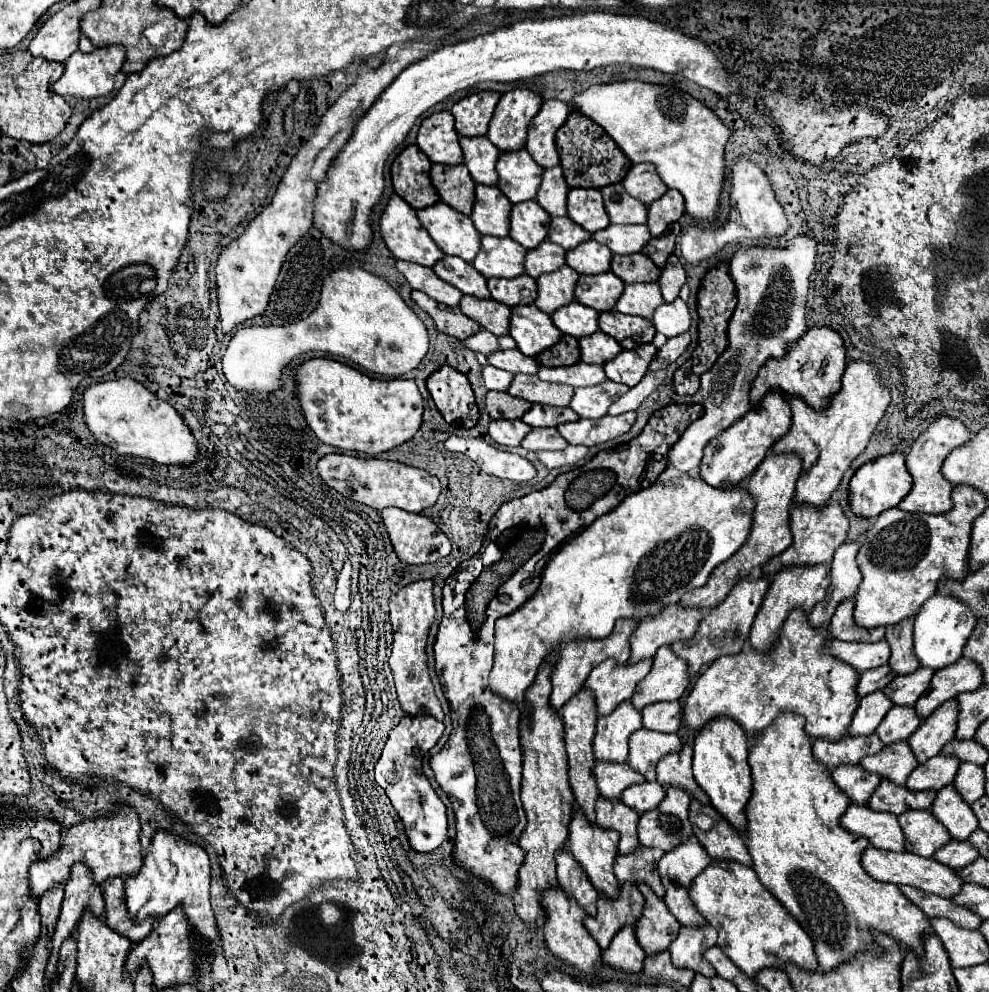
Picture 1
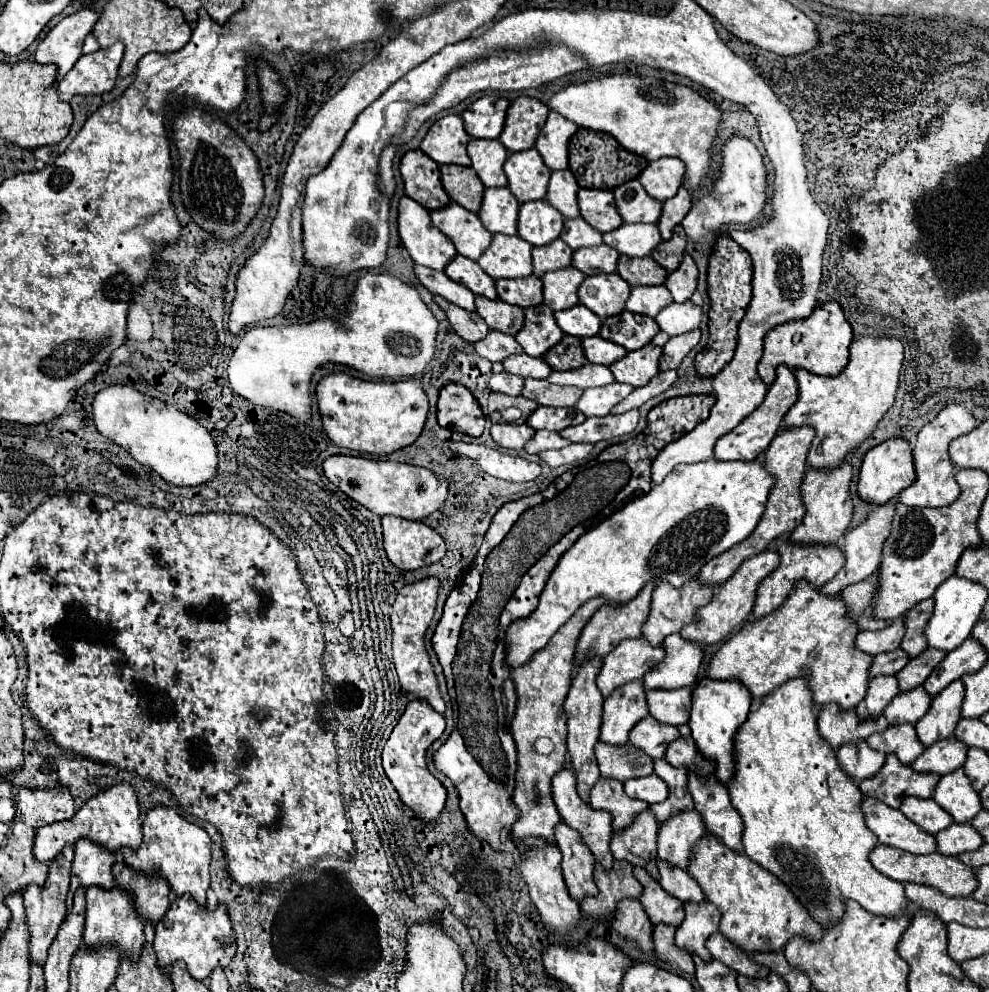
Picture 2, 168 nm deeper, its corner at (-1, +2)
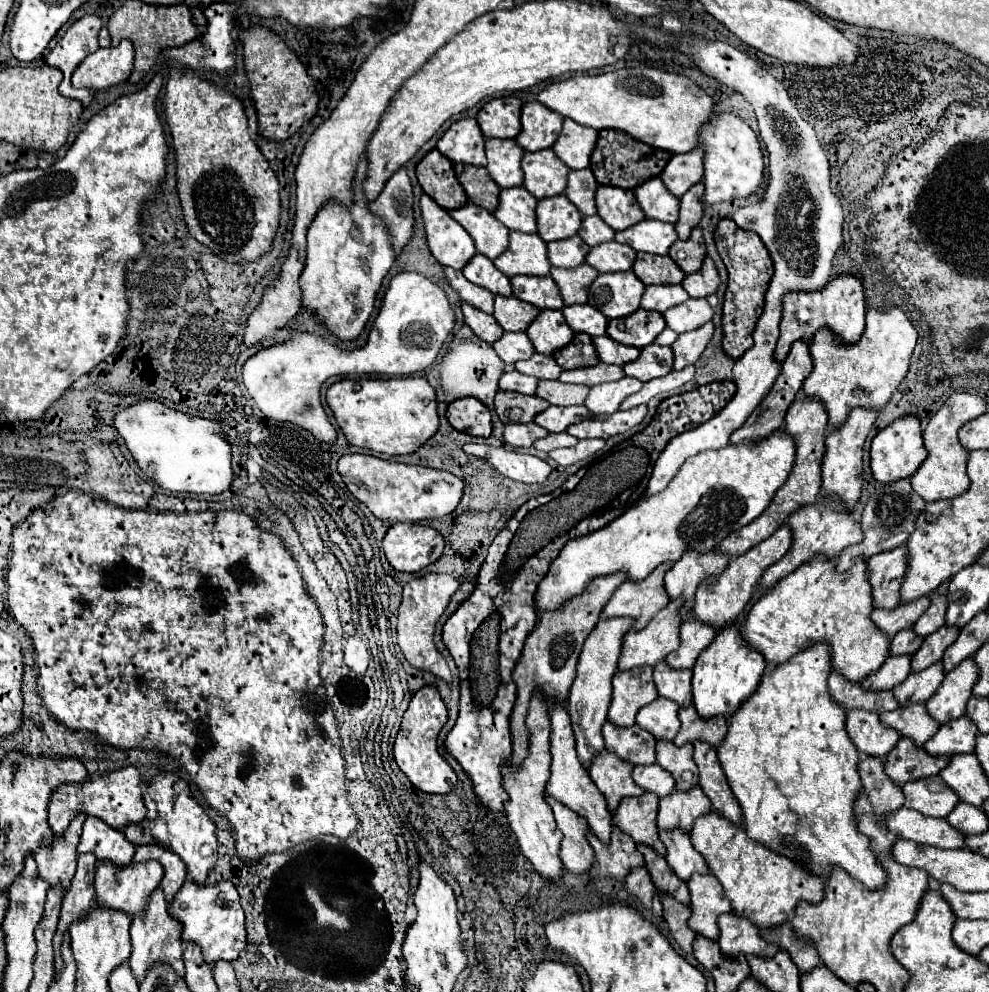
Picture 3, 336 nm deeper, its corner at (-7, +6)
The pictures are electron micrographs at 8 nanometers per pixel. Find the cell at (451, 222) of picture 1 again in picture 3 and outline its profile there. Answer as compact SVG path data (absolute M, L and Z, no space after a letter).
M467 202L467 206L451 210L449 214L471 234L471 238L475 240L477 252L485 254L487 258L495 260L509 248L511 230L507 226L503 226L485 208L475 206L473 202Z

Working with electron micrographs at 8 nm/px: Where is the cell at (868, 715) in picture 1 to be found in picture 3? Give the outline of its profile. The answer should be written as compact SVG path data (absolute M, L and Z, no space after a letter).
M889 656L883 666L875 672L863 678L861 686L865 690L891 690L897 682L903 682L911 672L911 656Z

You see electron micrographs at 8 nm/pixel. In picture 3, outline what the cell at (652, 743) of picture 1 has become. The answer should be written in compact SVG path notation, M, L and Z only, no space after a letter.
M659 696L651 704L643 706L643 710L639 710L637 724L641 728L647 728L655 738L673 740L681 728L677 710L679 710L679 704Z

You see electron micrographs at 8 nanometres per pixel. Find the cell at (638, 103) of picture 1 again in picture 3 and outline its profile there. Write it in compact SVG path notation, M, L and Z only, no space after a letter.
M647 66L645 68L621 68L621 70L613 70L613 72L599 74L599 76L573 76L561 82L553 82L537 94L537 102L541 102L549 110L559 112L561 116L571 118L579 124L591 126L595 130L605 130L605 128L623 130L645 144L651 144L655 148L661 148L673 154L687 152L699 146L701 124L713 112L713 98L707 96L693 80L689 80L687 76L675 74L675 72L665 72L665 70L647 68Z

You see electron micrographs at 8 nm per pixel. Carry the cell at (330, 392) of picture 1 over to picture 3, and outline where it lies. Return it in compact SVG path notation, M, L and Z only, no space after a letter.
M421 376L359 382L341 380L327 390L327 404L349 444L389 456L419 450L439 430L435 390Z

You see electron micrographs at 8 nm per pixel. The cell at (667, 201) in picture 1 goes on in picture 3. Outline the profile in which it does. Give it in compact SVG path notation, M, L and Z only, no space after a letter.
M699 182L681 198L681 212L679 212L679 220L675 224L679 240L689 240L691 230L701 222L701 218L703 218L703 192L705 192L705 186L703 186L703 182Z

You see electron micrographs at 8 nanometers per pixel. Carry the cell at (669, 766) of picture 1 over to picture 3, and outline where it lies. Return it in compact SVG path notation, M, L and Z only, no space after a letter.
M695 706L679 708L679 720L681 720L681 730L673 740L675 746L683 746L685 742L695 742L695 740L705 740L713 746L719 746L719 742L727 734L727 720L723 716L703 720L697 714Z

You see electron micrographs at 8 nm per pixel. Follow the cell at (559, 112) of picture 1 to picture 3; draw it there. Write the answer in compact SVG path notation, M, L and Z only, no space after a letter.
M565 118L561 136L553 146L553 152L571 170L583 170L583 168L589 168L591 164L591 154L597 144L597 138L599 138L597 130L589 126L581 126L571 118Z

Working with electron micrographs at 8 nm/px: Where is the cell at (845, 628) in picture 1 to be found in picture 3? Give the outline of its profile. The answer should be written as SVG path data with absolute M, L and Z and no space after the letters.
M897 546L885 554L875 554L867 560L869 582L873 588L873 604L877 608L895 608L899 604L901 582L907 572L907 548Z

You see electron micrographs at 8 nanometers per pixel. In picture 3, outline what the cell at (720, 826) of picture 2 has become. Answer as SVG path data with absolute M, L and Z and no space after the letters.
M697 740L693 744L695 744L693 758L699 768L699 786L703 788L703 792L709 794L713 810L721 812L731 822L743 822L741 806L737 798L733 796L731 786L727 784L727 778L719 764L715 746L709 746L703 740Z

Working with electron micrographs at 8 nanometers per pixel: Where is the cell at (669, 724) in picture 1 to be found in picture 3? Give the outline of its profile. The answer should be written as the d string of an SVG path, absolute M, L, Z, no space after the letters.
M667 662L653 666L653 680L659 696L675 700L679 706L691 706L691 670L671 668Z

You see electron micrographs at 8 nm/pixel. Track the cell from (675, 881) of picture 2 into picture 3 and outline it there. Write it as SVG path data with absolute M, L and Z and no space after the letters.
M663 830L659 832L659 838L665 842L667 848L667 864L681 880L689 880L693 872L709 872L705 858L693 848L691 838L685 830Z

